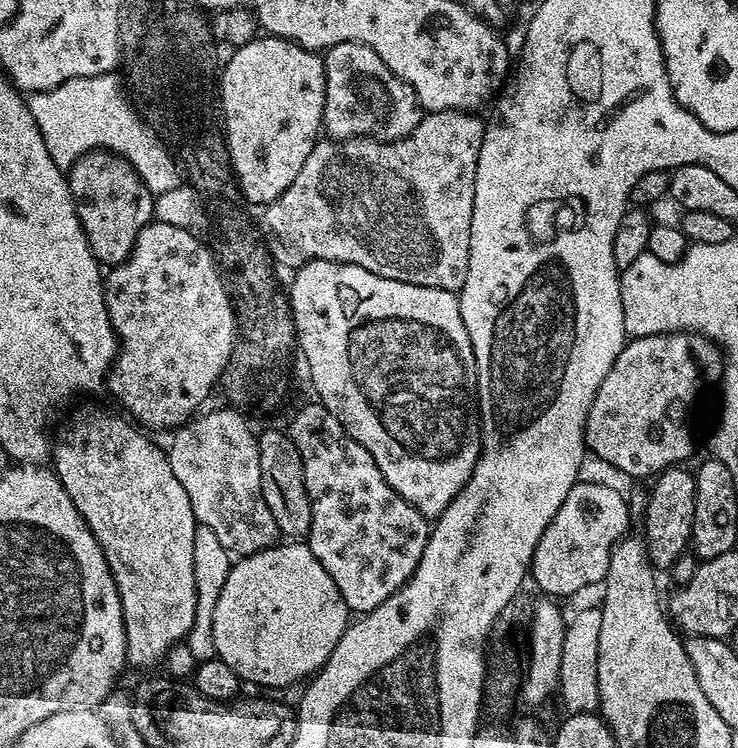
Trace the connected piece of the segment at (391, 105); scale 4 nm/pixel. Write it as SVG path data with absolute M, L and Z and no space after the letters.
M342 42L323 53L326 74L323 131L333 140L349 140L355 136L370 136L373 140L401 140L421 122L422 109L416 91L398 78L370 50L358 42Z

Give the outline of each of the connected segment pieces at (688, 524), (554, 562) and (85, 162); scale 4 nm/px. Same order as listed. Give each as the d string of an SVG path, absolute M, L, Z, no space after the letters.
M677 466L659 473L651 481L652 493L644 508L644 529L642 535L648 547L648 557L652 567L668 570L679 556L687 553L694 526L694 490L696 478L687 467Z
M577 482L566 494L566 502L546 526L532 555L531 583L533 580L548 598L572 596L591 584L599 585L610 566L612 548L629 531L623 494L608 484L584 483Z
M87 152L72 163L66 175L90 250L101 265L123 264L132 253L138 234L153 223L153 193L140 181L140 175L115 152Z

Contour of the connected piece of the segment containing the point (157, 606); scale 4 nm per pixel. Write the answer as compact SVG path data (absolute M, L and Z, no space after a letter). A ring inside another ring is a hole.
M104 416L101 420L72 420L64 437L55 441L50 452L50 460L54 465L54 471L68 497L74 502L78 514L82 514L84 524L94 534L98 546L102 546L102 554L110 566L110 572L114 582L118 586L118 598L122 602L122 614L124 615L124 633L126 634L127 663L136 668L152 668L161 663L164 655L168 653L175 644L181 643L187 637L190 626L194 626L194 614L196 613L196 587L194 586L194 534L196 533L196 515L190 506L190 497L182 487L182 482L174 478L174 470L170 470L167 451L159 448L151 440L147 431L141 430L131 419L120 416Z

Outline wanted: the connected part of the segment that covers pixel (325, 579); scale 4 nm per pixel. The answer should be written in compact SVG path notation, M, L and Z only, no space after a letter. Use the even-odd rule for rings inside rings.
M284 542L274 548L267 548L249 556L241 556L233 563L226 578L226 586L222 586L222 594L218 594L218 606L214 606L214 630L212 633L214 634L216 656L222 662L226 662L226 666L230 666L230 670L239 674L241 681L248 683L249 680L250 683L261 684L264 688L284 688L287 684L298 683L299 680L307 681L309 677L319 672L330 658L330 654L334 654L334 646L338 646L349 623L350 609L346 606L342 594L338 594L338 586L334 586L334 578L330 578L330 574L326 574L326 570L322 570L322 562L318 562L318 558L314 558L307 543Z

